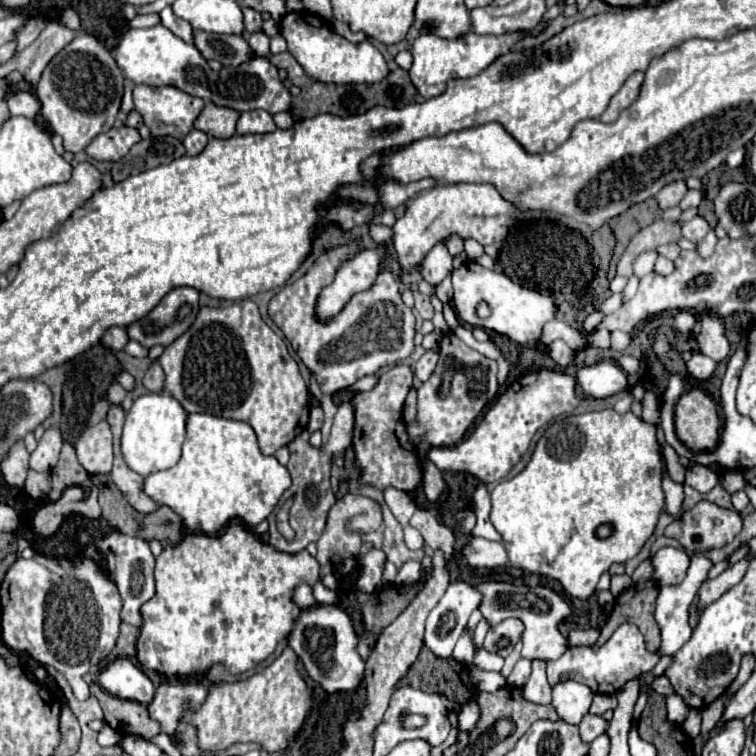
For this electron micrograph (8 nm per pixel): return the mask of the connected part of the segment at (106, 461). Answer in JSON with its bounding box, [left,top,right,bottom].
[76,420,112,474]

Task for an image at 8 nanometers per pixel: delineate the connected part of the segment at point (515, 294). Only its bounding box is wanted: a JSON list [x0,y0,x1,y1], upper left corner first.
[452,262,554,344]

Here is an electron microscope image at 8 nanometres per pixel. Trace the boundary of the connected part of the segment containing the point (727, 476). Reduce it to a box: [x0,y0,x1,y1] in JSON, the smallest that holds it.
[720,470,746,494]

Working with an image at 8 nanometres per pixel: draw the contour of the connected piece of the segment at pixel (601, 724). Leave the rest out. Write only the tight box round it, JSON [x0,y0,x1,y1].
[578,714,608,742]

